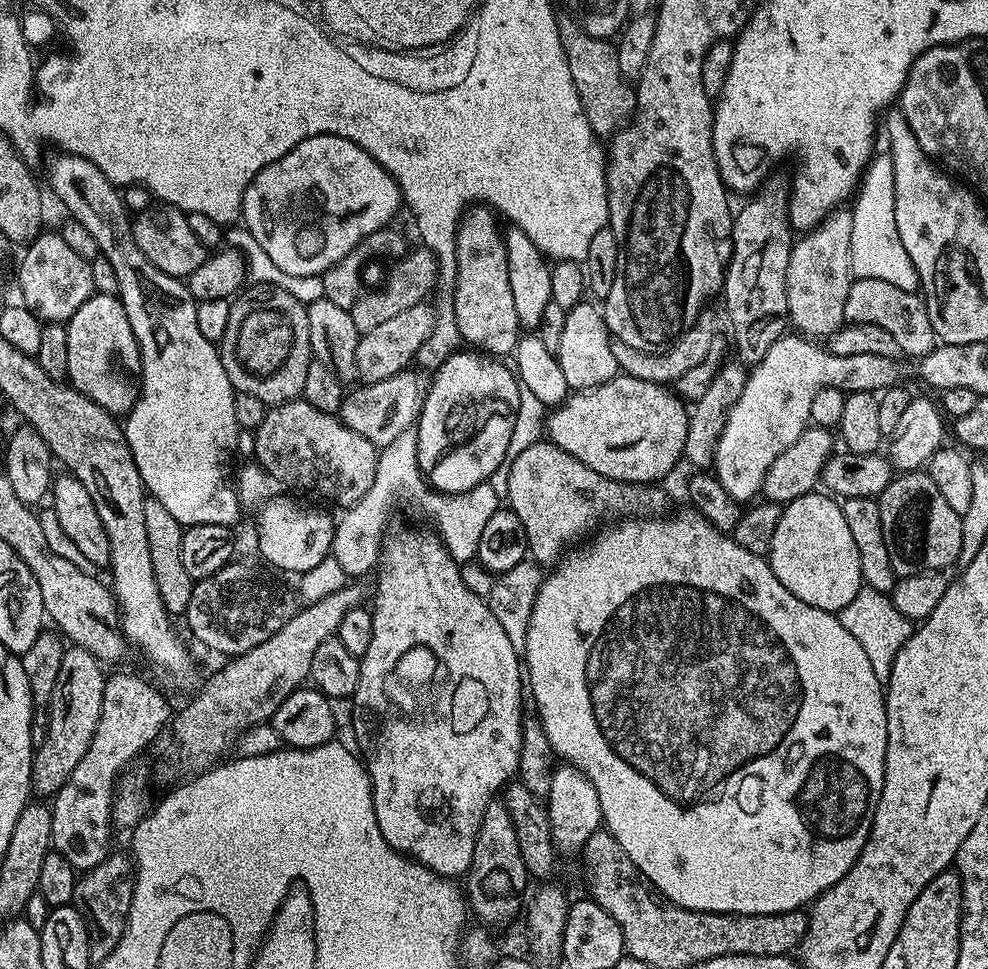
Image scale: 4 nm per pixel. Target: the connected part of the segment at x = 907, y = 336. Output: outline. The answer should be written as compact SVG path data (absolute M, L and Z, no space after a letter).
M878 278L853 279L850 294L846 294L844 319L850 324L873 324L890 330L890 334L898 338L901 353L908 355L909 352L913 358L926 355L938 343L925 301L916 292L898 290L898 286L878 282Z

